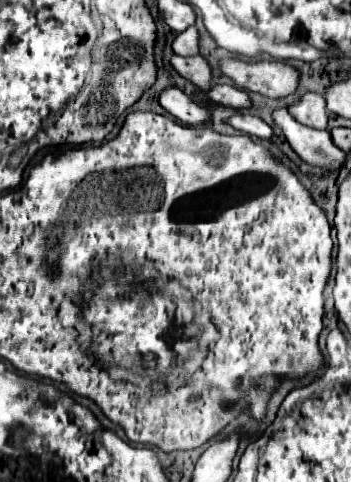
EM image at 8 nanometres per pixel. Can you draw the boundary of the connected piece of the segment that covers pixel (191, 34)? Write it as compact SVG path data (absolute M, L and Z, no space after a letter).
M192 26L192 28L188 28L176 36L172 48L178 56L196 56L198 54L198 40L200 40L200 34Z

